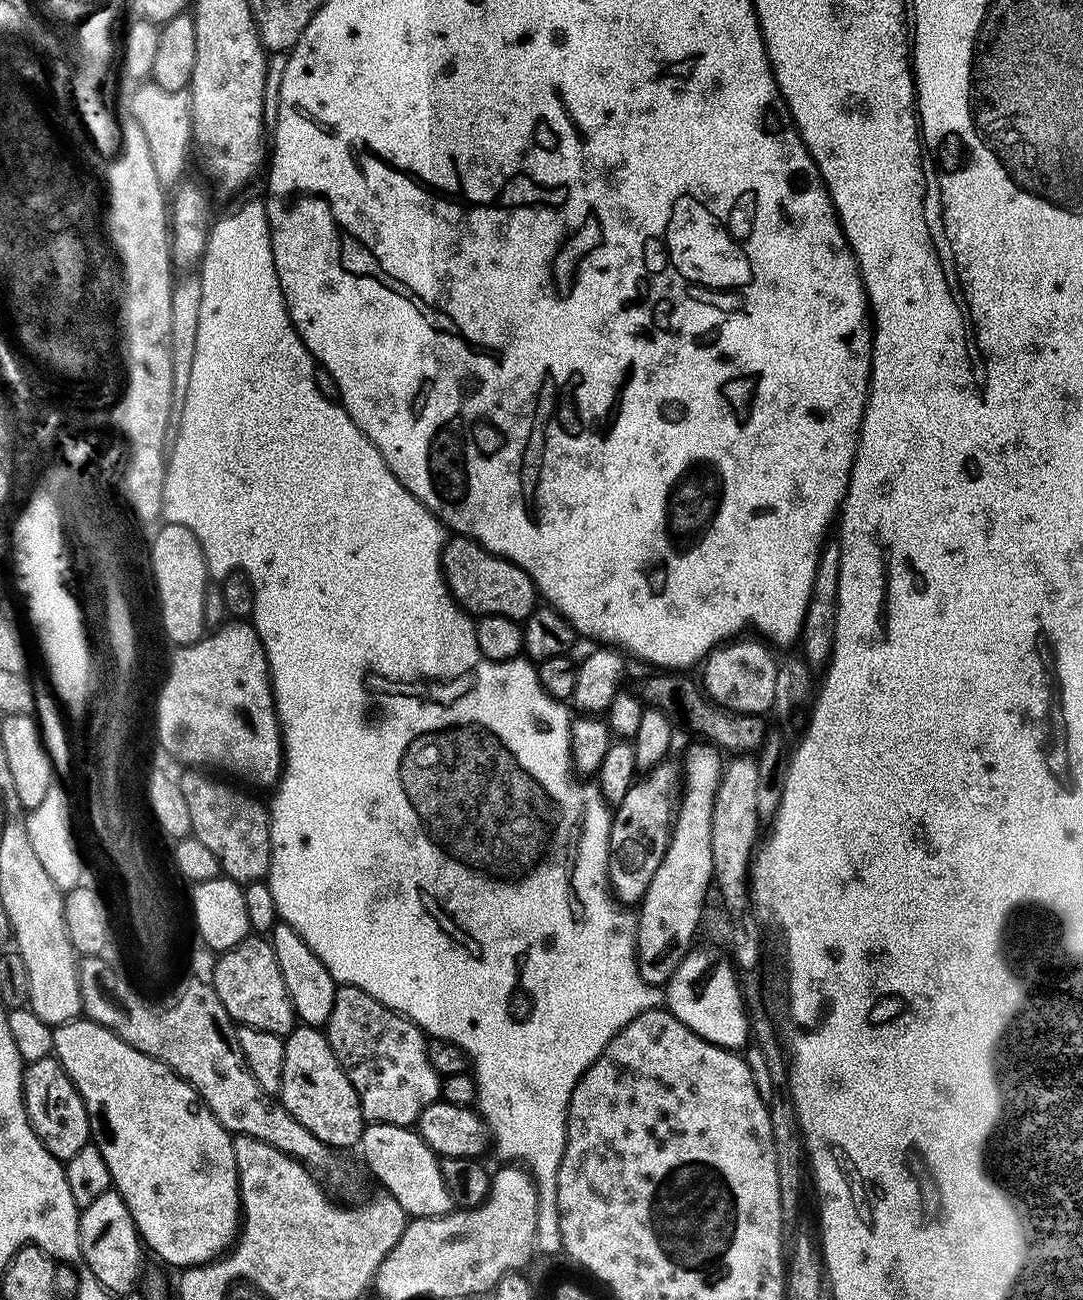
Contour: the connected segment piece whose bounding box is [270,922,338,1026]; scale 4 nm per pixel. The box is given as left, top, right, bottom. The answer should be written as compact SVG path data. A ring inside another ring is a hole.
M283 922L277 923L270 933L270 943L278 960L282 978L286 982L288 997L292 1000L292 1009L296 1012L299 1023L304 1026L327 1025L330 1014L334 1010L337 983L326 970L326 966L306 946L306 942L296 931Z

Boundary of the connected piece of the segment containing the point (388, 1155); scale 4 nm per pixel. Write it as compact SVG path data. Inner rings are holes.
M365 1123L364 1133L358 1145L358 1152L364 1155L364 1164L372 1171L379 1187L402 1206L410 1218L425 1220L435 1216L445 1216L453 1211L450 1190L446 1178L440 1173L441 1157L411 1127L403 1128L393 1124Z

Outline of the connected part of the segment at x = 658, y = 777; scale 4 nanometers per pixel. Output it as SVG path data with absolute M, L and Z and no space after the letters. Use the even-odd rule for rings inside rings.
M672 758L649 768L626 790L626 798L611 813L612 829L608 835L608 883L615 899L625 906L639 905L650 878L662 862L672 840L672 826L682 792L682 768Z

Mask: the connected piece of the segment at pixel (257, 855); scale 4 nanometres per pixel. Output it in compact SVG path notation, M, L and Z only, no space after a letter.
M188 770L180 777L182 794L190 810L191 835L195 836L220 864L220 872L243 886L267 877L272 861L272 826L270 812L248 792L239 792L220 780L203 776L203 771Z

